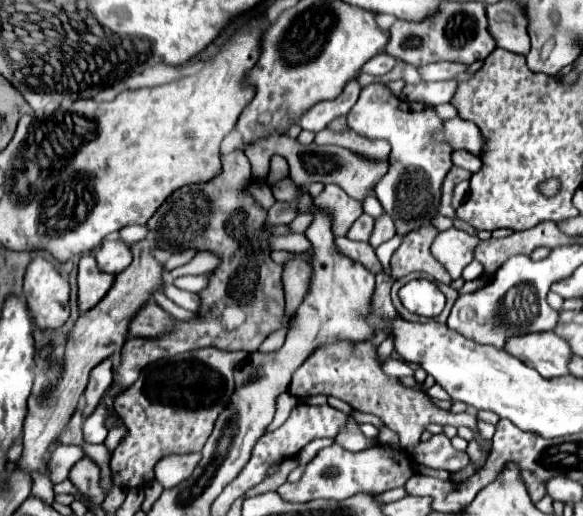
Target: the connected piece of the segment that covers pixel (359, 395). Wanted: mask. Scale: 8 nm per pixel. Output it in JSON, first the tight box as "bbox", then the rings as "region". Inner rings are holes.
{"bbox":[289,342,491,454],"region":[[[335,342],[335,344],[329,344],[329,346],[323,346],[323,348],[315,350],[303,362],[303,366],[297,368],[297,372],[291,380],[289,394],[295,396],[295,398],[307,398],[307,396],[317,396],[317,394],[335,396],[335,398],[345,400],[357,412],[375,414],[393,432],[399,434],[401,448],[407,450],[407,452],[413,452],[415,444],[419,444],[421,432],[425,430],[425,424],[429,424],[429,422],[467,426],[475,432],[475,440],[479,442],[481,450],[485,454],[489,454],[489,450],[491,450],[491,442],[483,440],[479,430],[477,430],[477,422],[475,422],[473,412],[451,414],[447,410],[441,410],[441,408],[433,406],[431,400],[421,390],[405,388],[405,386],[399,384],[397,378],[385,376],[381,372],[381,364],[377,360],[375,346],[371,346],[367,342]]]}

